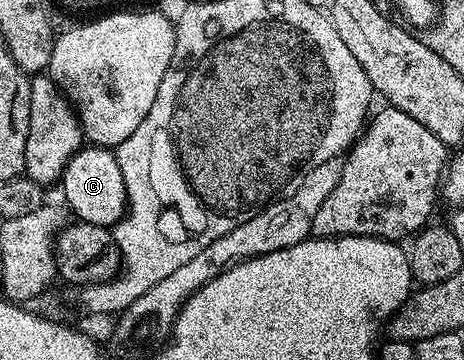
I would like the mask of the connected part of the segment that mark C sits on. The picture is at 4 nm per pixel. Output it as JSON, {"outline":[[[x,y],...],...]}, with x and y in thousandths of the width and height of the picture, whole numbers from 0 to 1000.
{"outline":[[[175,408],[142,461],[134,503],[136,522],[140,556],[136,564],[144,569],[151,589],[155,575],[155,589],[164,597],[157,603],[166,614],[183,622],[241,633],[276,586],[272,506],[263,494],[263,472],[250,447],[248,419],[239,411]]]}

